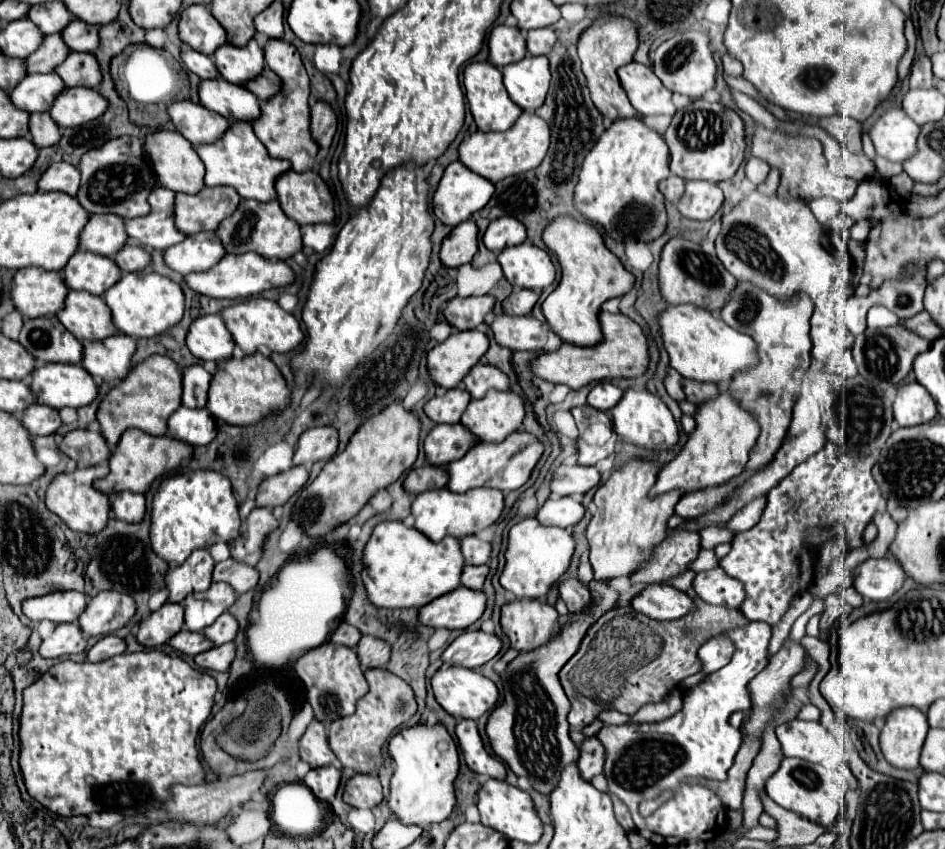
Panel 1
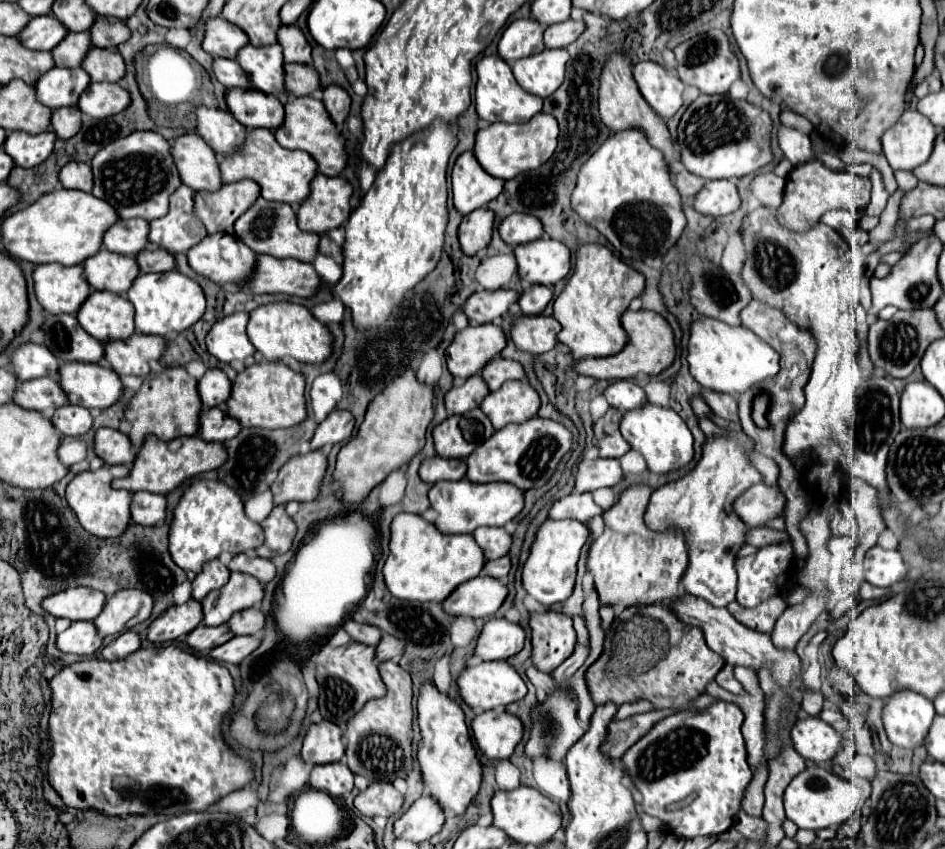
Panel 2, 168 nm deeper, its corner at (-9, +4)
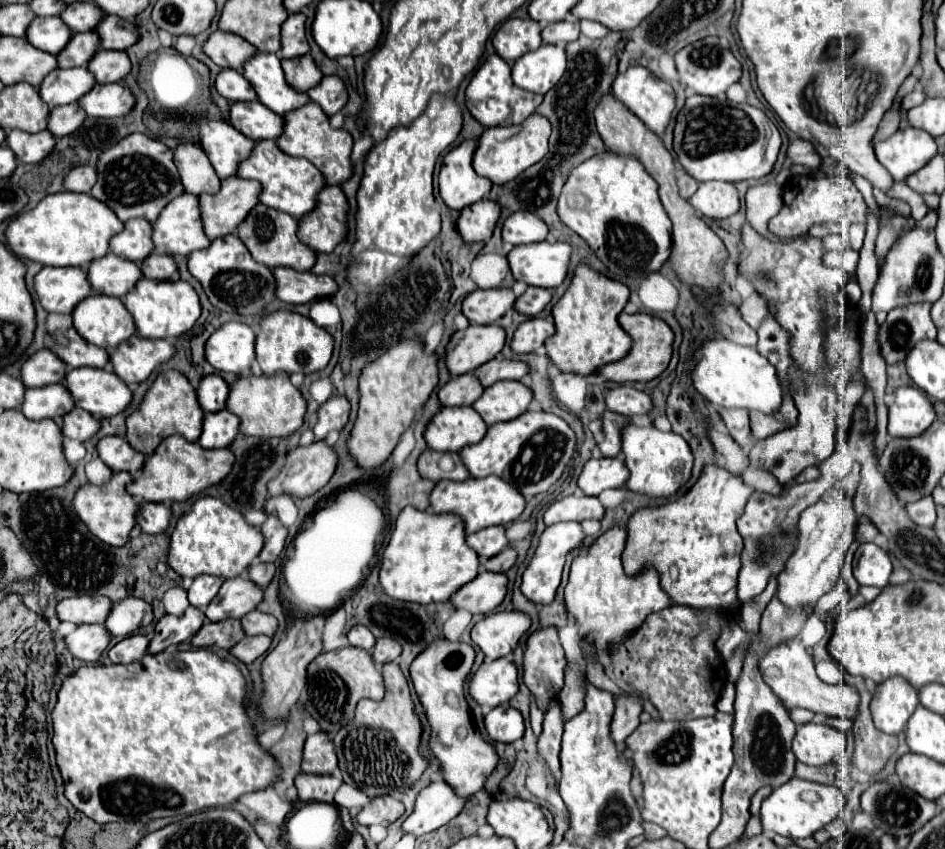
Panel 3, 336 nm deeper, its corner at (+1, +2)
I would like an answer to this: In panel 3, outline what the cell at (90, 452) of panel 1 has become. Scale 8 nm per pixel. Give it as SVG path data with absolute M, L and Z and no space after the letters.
M107 435L107 437L99 439L97 453L99 453L101 461L113 473L115 471L129 471L131 475L135 475L145 461L145 455L137 453L123 437L117 437L117 435Z

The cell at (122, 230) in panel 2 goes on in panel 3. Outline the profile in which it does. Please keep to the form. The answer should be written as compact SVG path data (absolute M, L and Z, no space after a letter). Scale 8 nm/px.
M129 219L125 223L125 229L111 237L109 247L111 253L141 263L153 249L151 223L145 219Z

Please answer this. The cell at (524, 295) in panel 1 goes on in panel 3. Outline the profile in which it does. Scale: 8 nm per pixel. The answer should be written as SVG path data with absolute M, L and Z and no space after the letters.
M527 287L527 291L521 297L517 297L515 311L523 313L527 317L533 317L533 315L539 315L549 301L551 301L551 291L549 289Z

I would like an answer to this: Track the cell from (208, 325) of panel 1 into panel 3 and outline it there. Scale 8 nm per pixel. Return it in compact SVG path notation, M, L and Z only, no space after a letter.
M227 321L205 343L207 361L235 375L247 373L255 359L255 333L241 321Z

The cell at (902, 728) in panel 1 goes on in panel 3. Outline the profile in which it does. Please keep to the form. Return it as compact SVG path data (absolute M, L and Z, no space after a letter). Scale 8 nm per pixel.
M891 677L877 685L871 699L873 723L887 735L899 735L907 729L907 721L919 705L917 691L901 677Z

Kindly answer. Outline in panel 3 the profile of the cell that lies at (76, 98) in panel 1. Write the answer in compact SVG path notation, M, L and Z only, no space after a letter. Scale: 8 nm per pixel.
M121 83L95 85L89 93L79 99L87 117L123 117L133 109L133 93Z

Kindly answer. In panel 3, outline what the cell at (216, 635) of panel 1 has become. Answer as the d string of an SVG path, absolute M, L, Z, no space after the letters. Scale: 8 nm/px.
M251 611L241 619L243 631L245 635L269 635L273 637L275 629L277 629L277 619L273 615L261 613L261 611Z

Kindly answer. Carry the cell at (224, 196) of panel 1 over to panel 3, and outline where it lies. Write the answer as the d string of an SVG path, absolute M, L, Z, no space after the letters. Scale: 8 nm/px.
M229 177L221 181L219 193L199 195L201 223L205 235L209 239L217 239L235 233L237 225L247 217L249 209L257 205L259 191L261 185L257 181Z

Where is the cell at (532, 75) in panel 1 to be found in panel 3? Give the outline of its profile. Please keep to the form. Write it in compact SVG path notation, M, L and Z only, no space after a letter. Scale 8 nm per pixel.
M541 45L541 49L533 53L525 53L519 57L511 69L513 83L525 91L545 95L561 75L565 73L565 49L559 45Z

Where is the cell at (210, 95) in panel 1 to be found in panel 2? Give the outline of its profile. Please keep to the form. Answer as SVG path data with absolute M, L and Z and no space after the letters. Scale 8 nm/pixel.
M229 89L227 105L233 117L247 129L279 129L283 127L285 111L275 95L267 95L255 89Z

